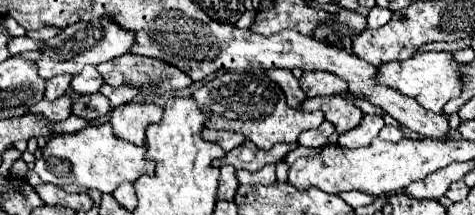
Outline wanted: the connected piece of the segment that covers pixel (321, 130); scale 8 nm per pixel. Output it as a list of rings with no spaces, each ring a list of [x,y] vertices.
[[[324,121],[318,129],[312,129],[312,131],[304,131],[304,135],[300,135],[298,143],[304,145],[304,147],[324,147],[330,139],[330,135],[334,133],[334,125],[330,121]]]

